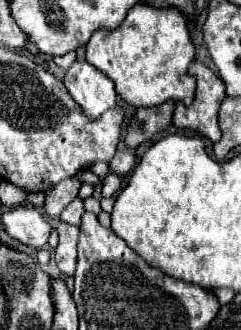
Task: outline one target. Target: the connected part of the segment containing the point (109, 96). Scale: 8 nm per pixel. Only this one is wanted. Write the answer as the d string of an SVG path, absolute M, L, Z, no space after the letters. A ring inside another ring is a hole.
M86 61L72 63L72 67L66 71L64 85L90 119L100 117L104 111L116 105L114 83Z

